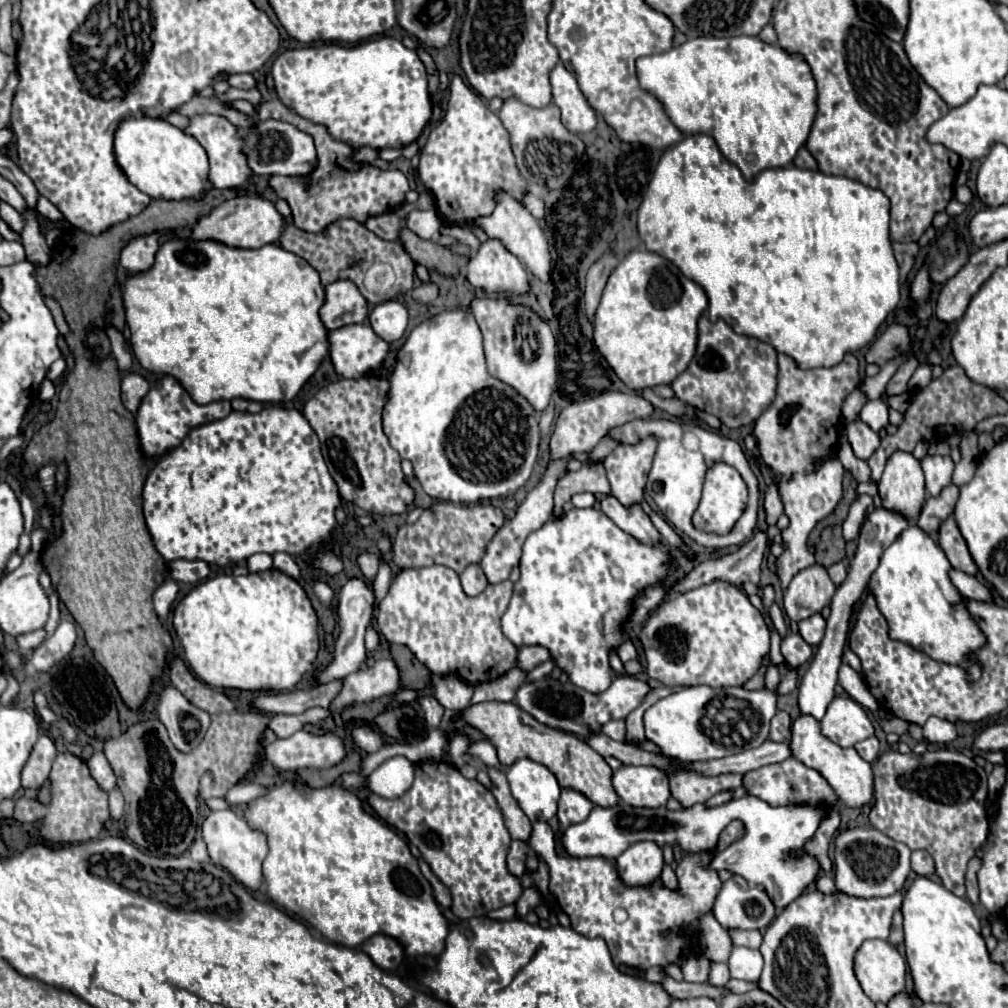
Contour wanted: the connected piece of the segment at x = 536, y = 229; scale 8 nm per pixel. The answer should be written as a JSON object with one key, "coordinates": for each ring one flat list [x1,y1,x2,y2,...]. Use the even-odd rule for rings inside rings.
{"coordinates":[[502,190,498,192,498,198,494,198,494,204,496,206,494,206,492,214,476,218,476,226,482,228,490,238,502,240,504,246,526,264,528,272,532,272,534,276,538,276,544,282,550,280,552,262,550,262,550,254,548,254,548,242,542,234,538,220,530,214,530,210,522,202,518,202,516,198,510,198,510,194,502,194]]}

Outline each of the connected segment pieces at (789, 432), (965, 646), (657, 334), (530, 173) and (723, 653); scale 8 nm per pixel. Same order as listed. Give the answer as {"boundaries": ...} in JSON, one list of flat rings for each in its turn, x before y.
{"boundaries":[[[778,354,778,390,772,404,756,420,754,436,764,464,768,464,780,476,780,496,784,502,784,514,790,518,790,526,782,532,786,550,776,560,778,577,783,589,788,587,796,572,812,566,816,560,808,552,808,536,812,528,826,518,842,498,844,466,838,460,824,460,818,468,814,460,824,458,830,450,836,450,838,436,842,432,840,408,844,398,858,388,858,360,852,354,834,368,802,370,796,362,784,354]],[[912,524,884,550,878,568,870,578,868,592,874,594,878,610,888,622,892,640,900,640,918,652,926,652,938,662,962,666,968,680,976,682,982,676,982,668,972,656,986,646,986,636,970,616,966,606,968,600,954,590,950,570,950,560,938,542]],[[632,250,614,268,594,316,594,344,630,390,670,384,694,358,698,318,708,306,702,286,680,276,660,254]],[[508,98,500,110,500,120,510,134,518,170,528,182,542,184,548,190,558,190,572,178,578,160,586,152,586,144,576,134,568,132,566,126,562,126,558,106,550,104,546,108,532,108,518,98]],[[720,580,678,594,670,602,662,604,642,628,640,640,648,662,646,674,666,686,742,686,750,676,756,674,762,658,770,652,770,632,762,614,750,604,748,596,740,588]]]}

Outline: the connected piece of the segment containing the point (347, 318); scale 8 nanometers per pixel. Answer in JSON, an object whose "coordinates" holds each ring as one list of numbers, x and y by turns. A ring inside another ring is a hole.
{"coordinates":[[342,280,326,286,326,302,320,310,322,322,328,330,336,330,348,324,364,322,368,316,368,302,354,282]]}

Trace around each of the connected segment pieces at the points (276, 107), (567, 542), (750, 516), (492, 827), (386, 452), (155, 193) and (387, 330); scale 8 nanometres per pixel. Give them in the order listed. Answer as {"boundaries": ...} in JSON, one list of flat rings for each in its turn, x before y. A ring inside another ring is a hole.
{"boundaries":[[[272,98,268,102,262,102,258,108,258,118,262,122,266,120,282,120,288,124,294,124,296,128,312,134,318,150,318,166,308,176,308,186,302,184,302,178,292,176,270,176,270,186,276,190,280,198,284,198,290,204,294,224,300,230,306,232,320,232,330,222,338,218,354,218,358,222,364,222,368,216,390,212,392,208,404,204,404,194,408,192,408,180,398,168,380,170,370,164,356,164,350,160,352,148,348,144,338,142,330,136,326,126,310,122,308,118,302,118,288,106,284,106,278,98]],[[572,508,562,518,548,520,540,530,528,536,524,544,524,554,520,558,520,580,514,584,514,594,510,606,502,616,504,636,516,646,546,646,554,664,574,682,574,686,584,688,590,694,604,692,612,680,614,672,610,668,612,648,620,648,626,642,624,624,634,614,634,602,642,592,654,586,664,586,666,578,676,570,676,560,666,542,658,546,646,546,638,542,632,534,614,526,606,514,598,508]],[[634,420,628,422,620,428,614,428,610,432,616,440,620,440,622,444,634,444,636,440,640,440,642,436,656,436,658,440,658,450,652,462,652,470,648,474,648,482,646,482,646,494,652,496,652,500,656,502,656,506,660,508,660,512,666,516,666,520,670,520,678,530,686,532,692,540,696,540,700,546,706,548,728,548,728,546,740,546,746,540,752,538,754,530,756,530,756,520,758,520,758,504,760,504,760,488,758,488,758,478,754,476,740,444,731,438,721,435,717,430,706,427,696,426,696,424,686,424,686,422,678,422,678,420],[690,428,690,434,696,438,696,446,694,448,686,448,684,444,684,432],[714,462,726,462,732,468,736,468,742,476,742,480,746,483,748,490,748,504,746,510,734,524,734,528,728,534,708,534,698,530,692,524,692,514,698,508,700,502,700,490,702,490,702,482,705,480,706,470,714,464]],[[418,762,418,764,414,764,414,784,412,784,412,788,404,794,404,796,400,796,400,798,394,798,394,800,388,800,388,798,382,798,382,796,378,796,378,794,370,794,368,796,368,804,370,804,370,808,388,824,388,826,392,826,392,828,396,828,398,832,402,832,406,838,408,838,408,842,410,844,414,844,420,852,422,852,422,858,430,864,430,868,432,868,432,872,450,888,450,894,452,894,452,912,458,916,458,918,474,918,474,916,478,916,478,914,486,914,486,912,490,912,490,910,496,910,496,908,502,908,502,906,506,906,506,904,514,904,518,898,520,898,520,894,522,894,522,886,520,886,520,880,516,878,516,876,512,876,510,872,508,872,508,868,506,868,506,854,508,854,508,848,510,848,510,834,508,834,508,830,506,830,506,826,504,826,504,820,502,820,502,812,500,812,500,808,498,808,498,804,496,804,496,800,494,800,494,796,492,796,492,792,488,790,488,788,480,788,478,786,478,780,468,780,468,778,464,778,454,766,450,766,450,764,446,764,446,762]],[[364,376,358,380,338,380,330,386,324,386,316,396,312,396,304,406,304,416,318,434,322,442,324,460,330,468,332,478,338,484,340,496,348,502,358,502,358,506,370,514,402,514,410,504,414,504,416,492,410,484,406,484,406,476,400,466,400,454,390,446,390,440,384,434,382,426,382,410,386,406,390,382,382,376]],[[128,118,114,134,114,156,124,176,150,198,182,200,198,198,206,186,208,156,206,150,180,128,164,118]],[[396,300,382,302,370,312,370,324,380,338,400,340,408,326,408,310]]]}

